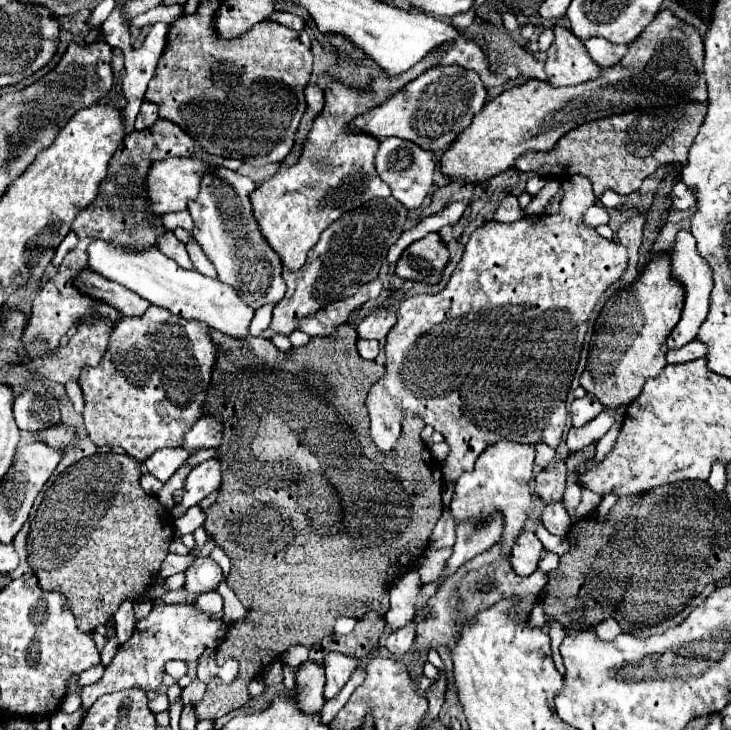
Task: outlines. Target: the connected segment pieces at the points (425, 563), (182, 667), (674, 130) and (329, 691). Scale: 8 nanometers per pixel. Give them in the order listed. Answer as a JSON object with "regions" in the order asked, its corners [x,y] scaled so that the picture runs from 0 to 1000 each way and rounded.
{"regions":[[[[583,752],[572,771],[572,785],[577,799],[588,799],[599,793],[599,782],[605,782],[613,763],[616,763],[616,752]]],[[[230,905],[227,908],[227,922],[235,925],[238,930],[246,930],[249,925],[257,922],[257,916],[254,916],[254,908],[252,905]]],[[[936,138],[927,141],[919,155],[906,155],[900,147],[892,152],[859,152],[824,160],[777,179],[755,207],[725,207],[711,212],[703,229],[761,245],[799,240],[810,248],[815,270],[821,270],[826,259],[856,267],[870,262],[876,248],[895,240],[897,232],[917,223],[938,223],[941,204],[949,196],[949,185],[955,185],[966,147],[966,141]]],[[[449,895],[443,897],[443,916],[446,934],[443,938],[443,955],[454,958],[465,949],[465,944],[479,930],[482,919],[490,914],[490,903],[471,897],[471,895]]]]}

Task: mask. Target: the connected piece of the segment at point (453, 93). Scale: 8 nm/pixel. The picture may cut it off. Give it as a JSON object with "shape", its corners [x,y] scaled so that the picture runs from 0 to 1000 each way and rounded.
{"shape":[[[629,89],[594,92],[555,114],[523,144],[492,158],[484,168],[484,177],[509,182],[520,193],[536,185],[561,190],[575,201],[599,210],[621,196],[621,190],[646,168],[651,155],[662,149],[665,138],[668,127],[651,97],[640,97]]]}

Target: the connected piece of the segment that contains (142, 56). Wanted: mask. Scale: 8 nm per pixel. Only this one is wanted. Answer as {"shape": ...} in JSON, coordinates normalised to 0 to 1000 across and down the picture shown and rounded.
{"shape":[[[213,32],[213,34],[208,34],[208,40],[205,40],[205,45],[192,67],[178,64],[170,70],[172,103],[167,108],[167,127],[175,138],[170,147],[172,182],[178,182],[183,177],[183,163],[189,158],[194,138],[197,138],[202,111],[211,103],[213,86],[224,70],[227,45],[230,45],[230,34]]]}

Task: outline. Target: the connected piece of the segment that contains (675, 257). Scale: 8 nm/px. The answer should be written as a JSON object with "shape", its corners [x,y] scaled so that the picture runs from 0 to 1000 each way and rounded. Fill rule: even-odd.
{"shape":[[[938,314],[927,316],[925,336],[922,336],[922,344],[917,347],[917,352],[919,352],[919,377],[922,377],[922,382],[936,388],[936,393],[938,393],[938,412],[936,412],[933,434],[930,434],[930,440],[922,448],[919,456],[917,456],[911,470],[914,470],[914,478],[930,478],[930,475],[936,475],[936,473],[941,473],[944,467],[952,464],[955,451],[958,451],[960,440],[966,437],[966,432],[971,426],[971,401],[977,396],[977,385],[974,385],[974,366],[955,347],[952,327],[947,325],[944,316],[938,316]]]}

